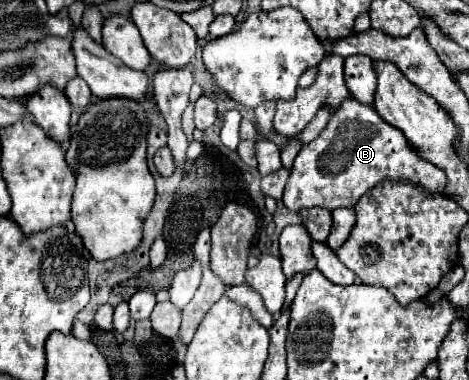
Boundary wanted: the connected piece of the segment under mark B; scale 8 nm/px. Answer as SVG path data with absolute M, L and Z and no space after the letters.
M347 99L331 113L321 135L303 145L295 157L285 185L283 205L293 213L311 207L327 207L331 211L337 207L353 207L371 185L377 185L387 177L407 177L407 181L415 181L425 189L443 195L445 173L423 161L417 151L409 147L403 133L385 123L373 105L359 105L355 99Z

